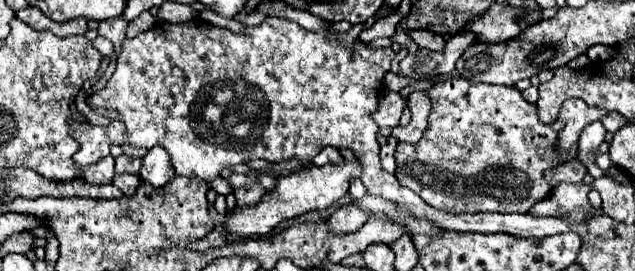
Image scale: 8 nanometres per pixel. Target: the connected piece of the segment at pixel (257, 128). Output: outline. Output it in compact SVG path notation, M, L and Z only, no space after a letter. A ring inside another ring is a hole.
M270 16L262 24L258 24L258 26L244 28L240 34L232 34L232 30L212 26L212 24L208 24L208 22L200 20L200 18L194 18L194 20L184 22L184 24L158 22L150 30L138 34L136 38L126 38L122 42L122 50L118 54L118 62L116 62L116 70L114 70L112 78L106 82L106 86L100 92L90 96L88 106L90 108L100 108L110 118L122 120L126 124L128 144L144 146L144 148L152 148L152 146L166 148L170 158L172 158L172 166L174 166L176 174L180 174L180 176L196 174L198 178L210 182L210 180L220 176L220 170L224 170L228 166L234 166L234 164L246 164L248 160L254 160L254 158L262 158L262 160L268 160L268 162L280 162L280 160L290 160L290 158L296 158L300 162L310 162L326 146L350 148L356 154L356 158L360 160L360 164L362 164L362 176L360 176L360 180L368 188L368 192L372 192L372 194L384 194L384 198L392 198L392 202L400 202L402 206L408 206L408 210L420 214L420 218L436 218L436 222L440 222L440 226L448 226L450 230L456 230L456 232L482 232L482 234L512 234L512 236L518 236L518 238L544 238L544 236L552 236L552 234L560 234L560 232L574 232L574 234L580 236L580 240L588 234L588 220L568 222L568 220L562 220L562 218L532 218L530 214L488 214L488 212L486 214L454 214L454 216L450 216L450 214L444 214L440 210L430 210L430 206L418 194L414 194L410 188L404 188L396 180L394 174L388 174L380 166L380 156L378 156L378 148L380 146L376 142L378 126L376 126L376 122L372 122L370 114L378 108L378 96L384 90L382 80L384 80L384 74L390 70L390 62L394 58L394 50L392 48L372 48L372 54L370 52L362 54L362 50L370 50L370 48L366 44L346 48L344 42L340 42L336 38L330 38L328 32L310 32L310 30L304 30L302 26L298 26L292 20L270 18Z

